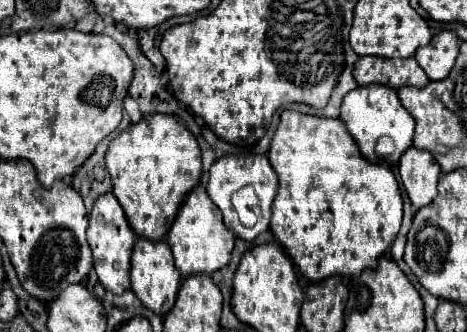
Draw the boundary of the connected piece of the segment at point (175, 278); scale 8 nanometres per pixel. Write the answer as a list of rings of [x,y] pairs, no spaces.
[[[137,238],[135,246],[133,246],[133,256],[131,256],[131,290],[135,292],[135,296],[149,310],[163,316],[175,304],[179,284],[181,284],[181,274],[171,260],[171,250],[167,248],[167,242]]]

